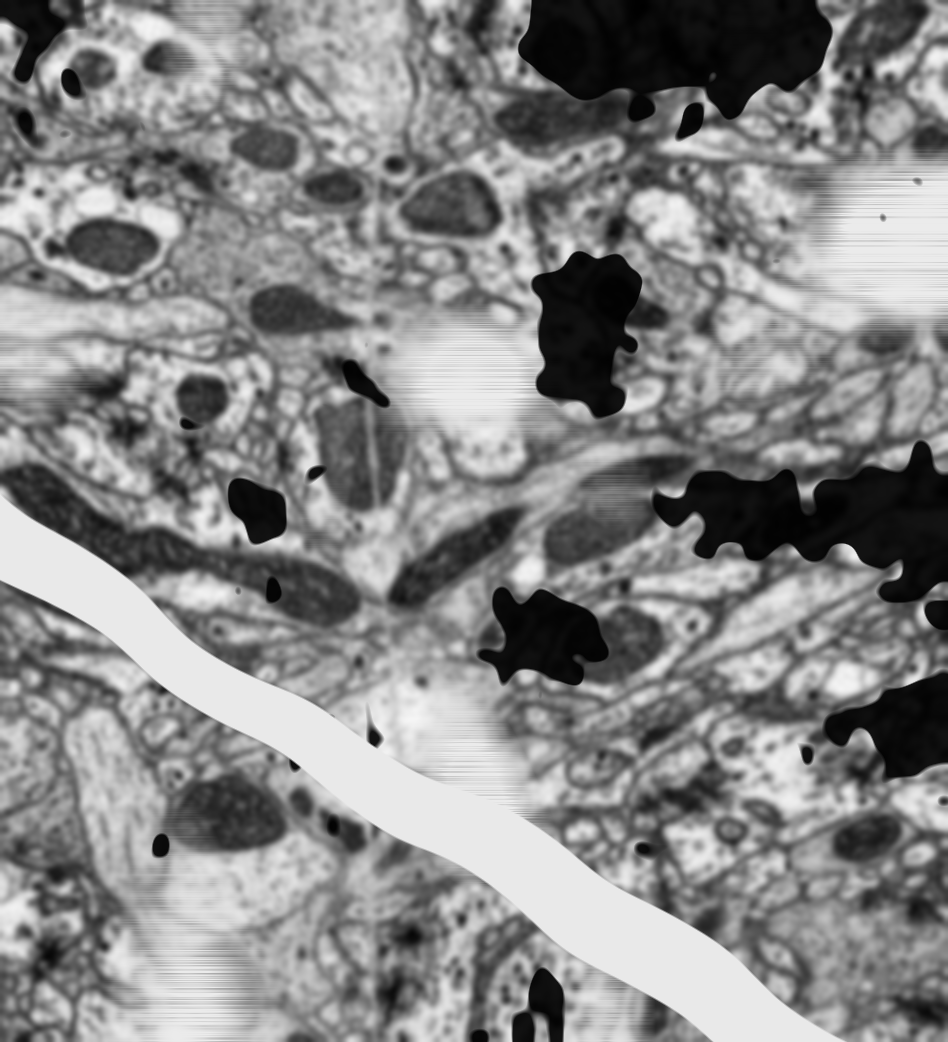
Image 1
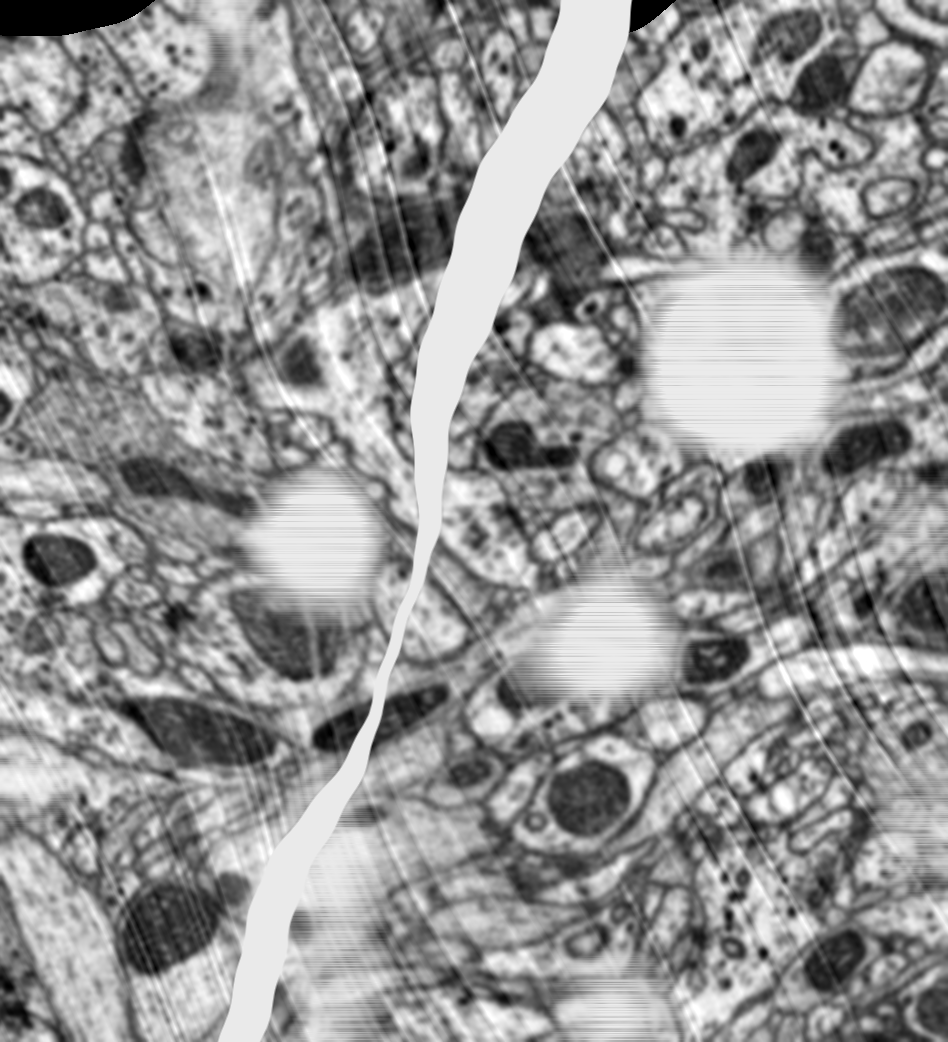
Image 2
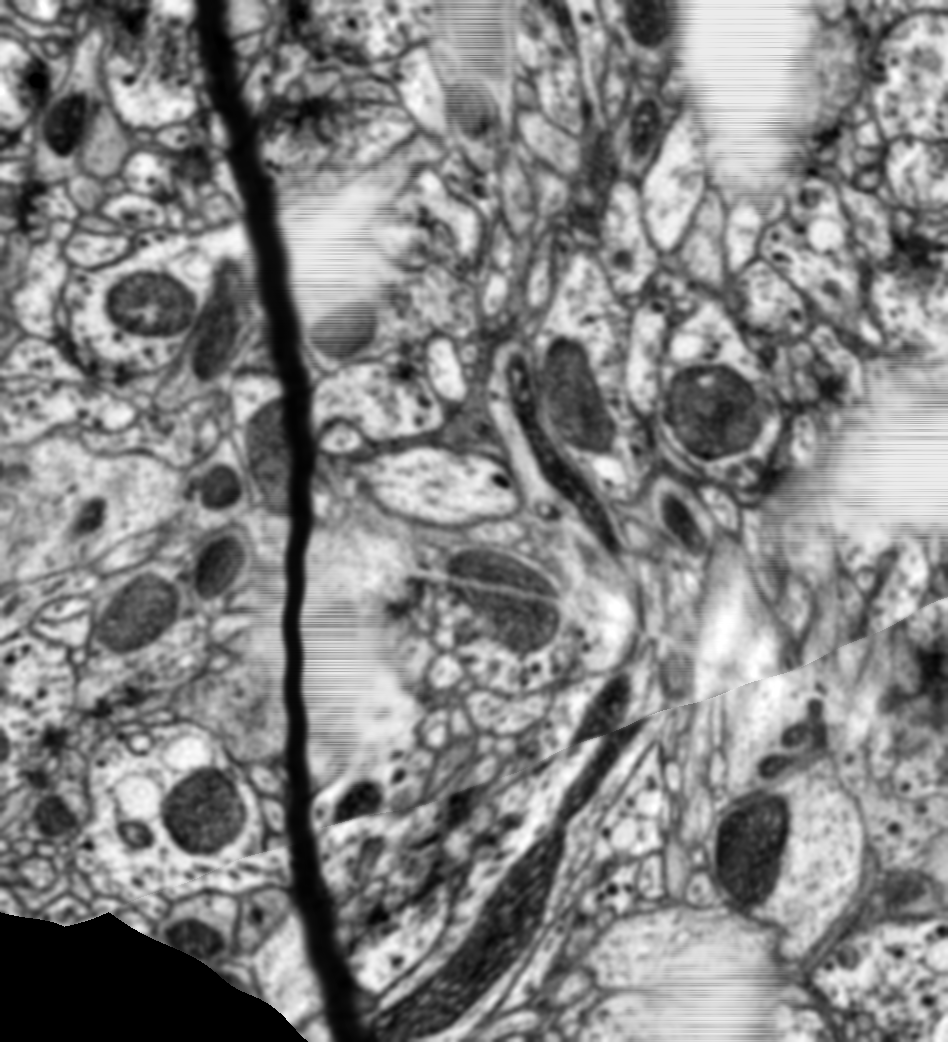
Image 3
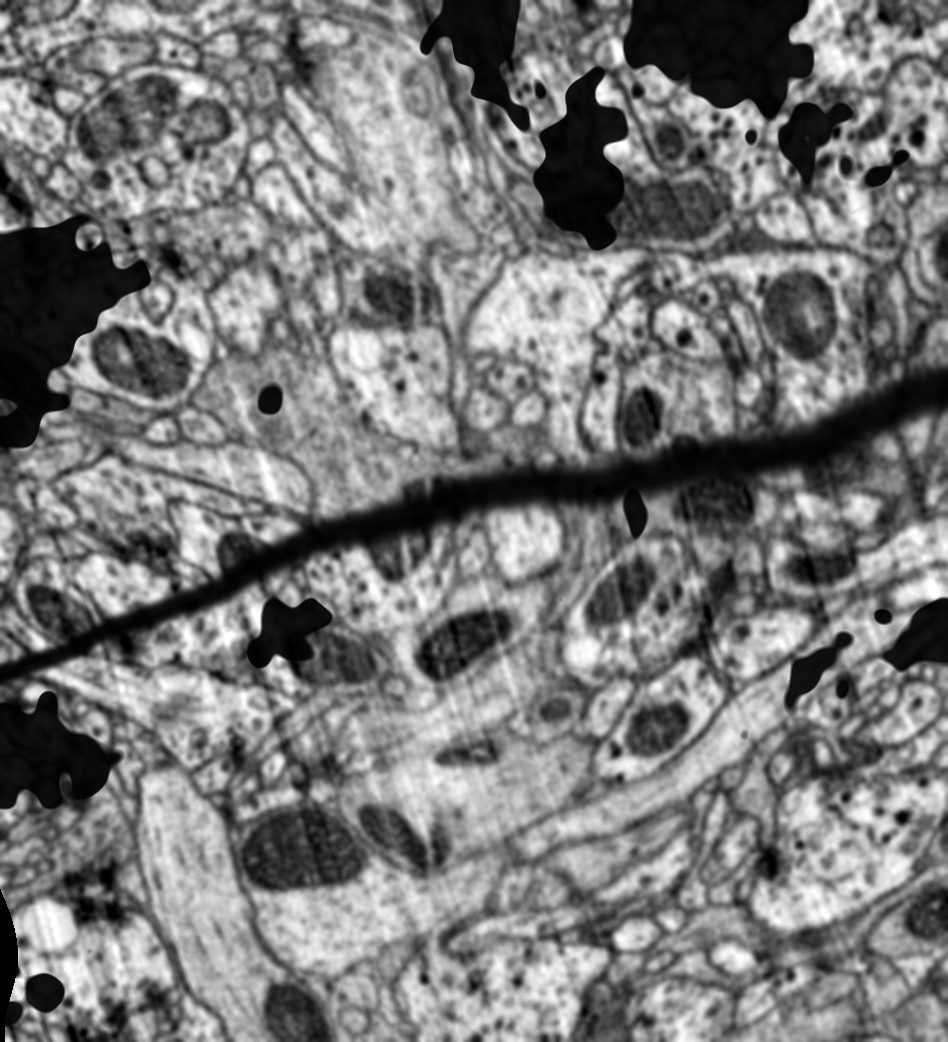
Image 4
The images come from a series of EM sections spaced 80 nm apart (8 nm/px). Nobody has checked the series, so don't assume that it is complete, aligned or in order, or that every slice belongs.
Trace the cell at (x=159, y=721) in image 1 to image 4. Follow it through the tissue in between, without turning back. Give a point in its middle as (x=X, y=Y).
(x=216, y=776)

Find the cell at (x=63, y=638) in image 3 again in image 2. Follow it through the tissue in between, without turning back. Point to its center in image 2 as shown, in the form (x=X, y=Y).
(x=101, y=265)

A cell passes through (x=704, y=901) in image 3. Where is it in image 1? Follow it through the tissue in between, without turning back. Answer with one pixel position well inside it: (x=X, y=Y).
(x=175, y=773)

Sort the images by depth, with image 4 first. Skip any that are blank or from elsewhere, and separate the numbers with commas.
4, 2, 1, 3

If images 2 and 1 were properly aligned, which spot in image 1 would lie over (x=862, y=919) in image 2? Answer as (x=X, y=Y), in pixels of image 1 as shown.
(x=905, y=803)

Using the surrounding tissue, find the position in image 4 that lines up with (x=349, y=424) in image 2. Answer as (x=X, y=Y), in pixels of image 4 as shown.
(x=544, y=378)

